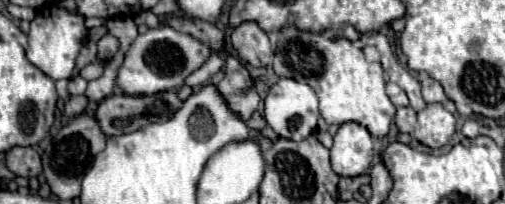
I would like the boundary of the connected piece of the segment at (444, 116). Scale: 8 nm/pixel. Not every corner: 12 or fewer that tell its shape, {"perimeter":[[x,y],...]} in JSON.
{"perimeter":[[431,103],[417,113],[413,137],[443,147],[455,133],[455,117]]}

